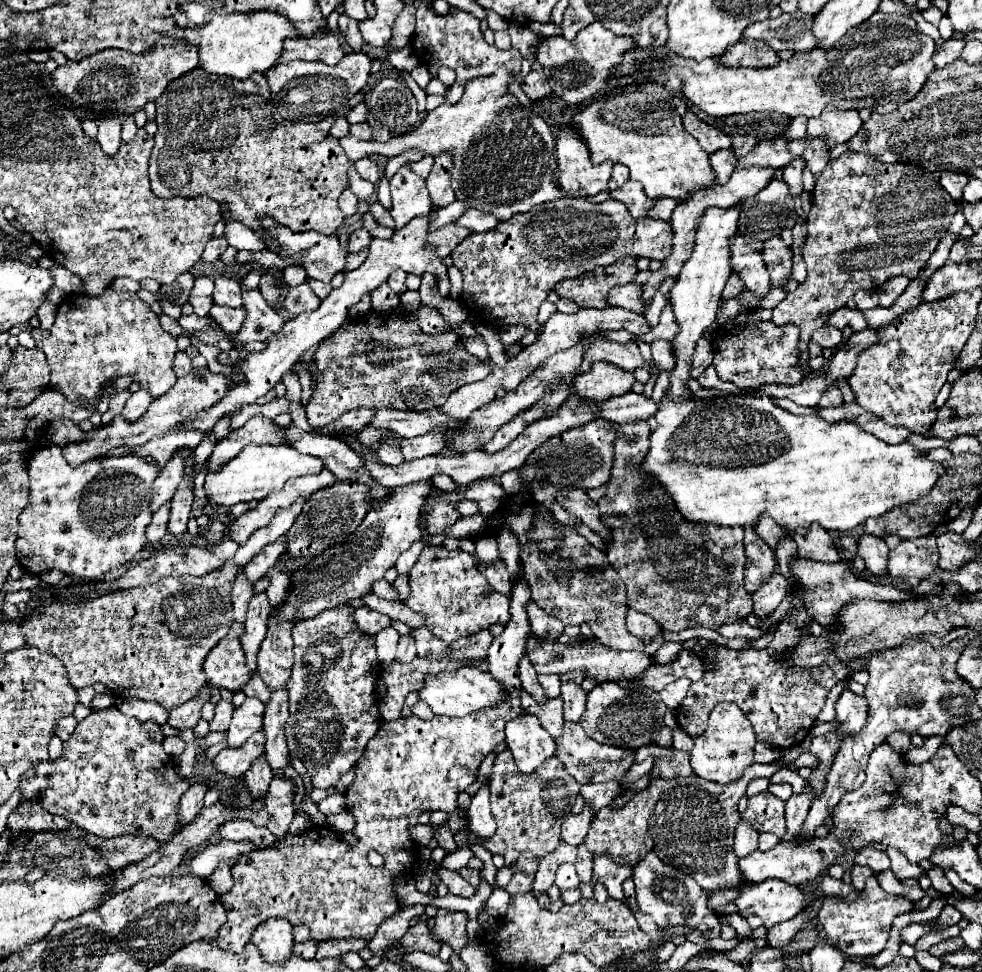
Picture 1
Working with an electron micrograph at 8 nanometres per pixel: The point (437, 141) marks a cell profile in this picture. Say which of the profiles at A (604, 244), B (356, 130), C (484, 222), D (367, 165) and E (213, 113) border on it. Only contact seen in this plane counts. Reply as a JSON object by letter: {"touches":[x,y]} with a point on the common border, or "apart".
{"A":{"touches":[531,208]},"B":{"touches":[360,139]},"C":{"touches":[485,212]},"D":{"touches":[360,159]},"E":{"touches":[344,150]}}

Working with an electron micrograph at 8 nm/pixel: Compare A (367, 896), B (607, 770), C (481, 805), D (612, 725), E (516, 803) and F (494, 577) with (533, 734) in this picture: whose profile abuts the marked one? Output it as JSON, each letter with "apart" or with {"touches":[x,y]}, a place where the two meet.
{"A":{"touches":[506,723]},"B":{"touches":[556,746]},"C":"apart","D":"apart","E":{"touches":[517,766]},"F":"apart"}

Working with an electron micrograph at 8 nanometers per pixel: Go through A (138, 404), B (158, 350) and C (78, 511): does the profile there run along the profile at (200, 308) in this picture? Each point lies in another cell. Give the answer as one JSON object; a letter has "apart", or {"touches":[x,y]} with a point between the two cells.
{"A":"apart","B":"apart","C":"apart"}

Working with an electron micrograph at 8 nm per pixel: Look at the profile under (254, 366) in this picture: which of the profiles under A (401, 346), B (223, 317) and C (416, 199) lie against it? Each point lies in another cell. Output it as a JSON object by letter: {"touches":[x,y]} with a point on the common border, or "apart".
{"A":{"touches":[333,332]},"B":"apart","C":{"touches":[410,222]}}

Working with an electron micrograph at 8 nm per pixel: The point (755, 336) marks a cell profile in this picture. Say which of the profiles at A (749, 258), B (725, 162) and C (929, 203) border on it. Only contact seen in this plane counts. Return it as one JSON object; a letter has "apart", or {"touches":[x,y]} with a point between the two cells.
{"A":{"touches":[754,294]},"B":"apart","C":{"touches":[799,337]}}

